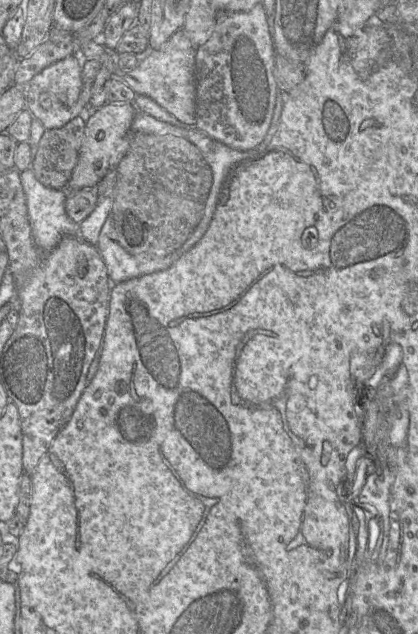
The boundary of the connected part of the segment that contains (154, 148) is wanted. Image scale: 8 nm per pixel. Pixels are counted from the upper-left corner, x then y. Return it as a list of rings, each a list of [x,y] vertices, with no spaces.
[[[135,133],[130,147],[119,162],[111,215],[113,216],[116,241],[131,255],[165,257],[183,246],[193,229],[185,220],[174,216],[157,198],[157,191],[165,189],[172,195],[205,204],[212,186],[212,170],[197,146],[183,137]]]

